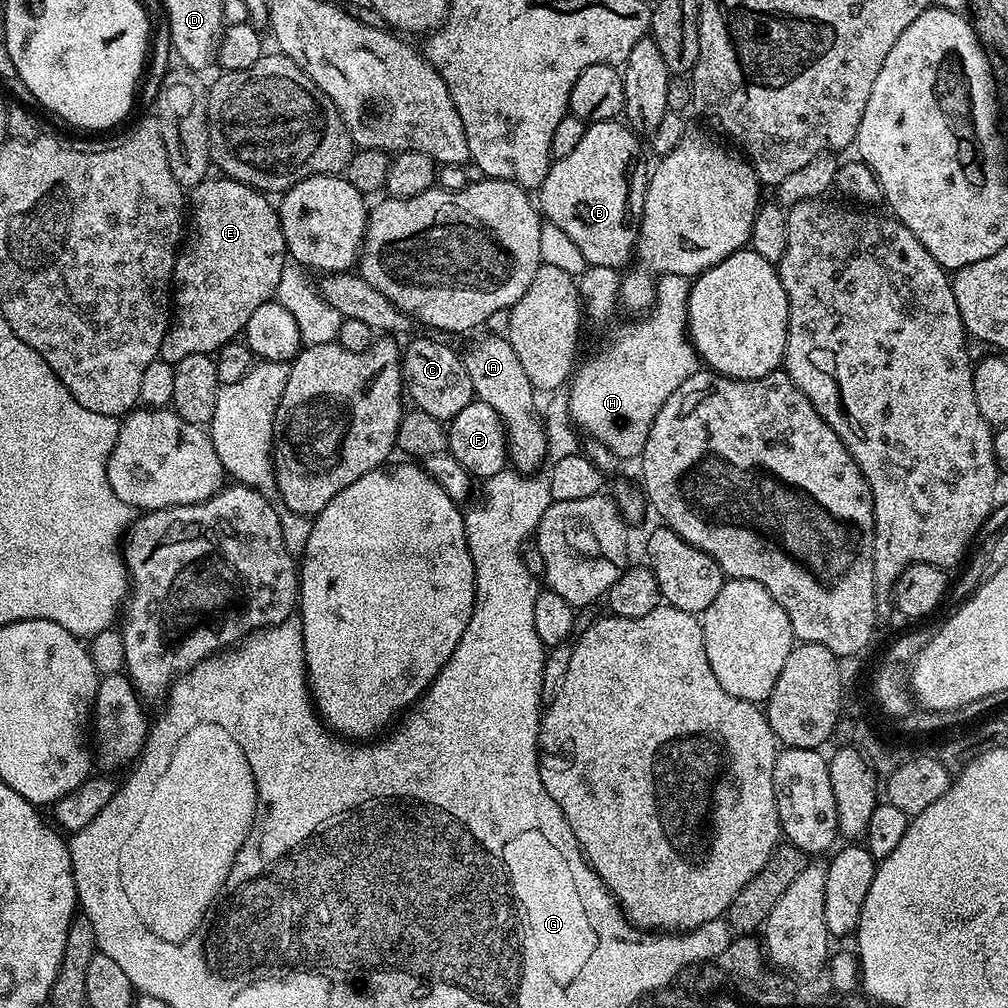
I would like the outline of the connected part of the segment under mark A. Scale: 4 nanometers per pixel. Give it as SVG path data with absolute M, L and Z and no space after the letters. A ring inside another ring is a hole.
M484 334L481 340L463 349L462 359L466 374L470 374L475 399L486 402L486 406L490 406L504 424L511 467L521 474L535 473L539 469L536 467L548 460L548 435L538 404L536 408L537 389L533 388L530 378L526 378L526 370L522 370L522 362L518 362L514 346L510 346L503 336Z

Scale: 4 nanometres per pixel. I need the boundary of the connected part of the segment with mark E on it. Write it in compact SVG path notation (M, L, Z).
M209 178L203 180L198 186L190 189L190 228L192 224L192 233L189 236L187 233L182 247L176 254L176 265L172 271L174 307L170 312L170 323L166 334L162 338L159 354L159 359L161 361L165 360L168 366L174 366L178 362L182 362L182 358L186 358L189 354L215 354L219 352L222 345L229 344L231 340L237 339L243 333L246 322L250 322L250 314L254 314L254 310L258 310L258 306L262 306L266 301L273 299L277 295L276 288L279 289L281 287L280 279L282 278L282 270L286 263L286 249L277 205L273 201L271 204L268 201L271 199L265 193L256 191L256 189L251 188L248 184L227 178L219 179Z

